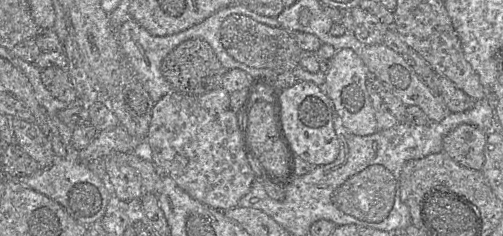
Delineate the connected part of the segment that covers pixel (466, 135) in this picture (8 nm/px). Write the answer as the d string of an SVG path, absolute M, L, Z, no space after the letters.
M460 124L443 138L443 152L464 167L481 170L485 162L487 132L470 124Z

